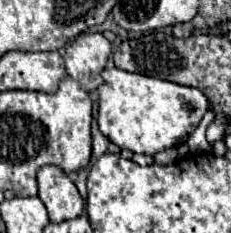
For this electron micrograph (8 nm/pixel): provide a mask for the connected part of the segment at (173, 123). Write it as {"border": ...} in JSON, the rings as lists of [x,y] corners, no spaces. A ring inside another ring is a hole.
{"border":[[[116,67],[104,69],[102,79],[104,85],[98,87],[100,131],[114,145],[132,153],[156,155],[164,149],[176,147],[198,127],[202,115],[208,111],[208,99],[194,87],[184,87],[140,73],[128,73]]]}

